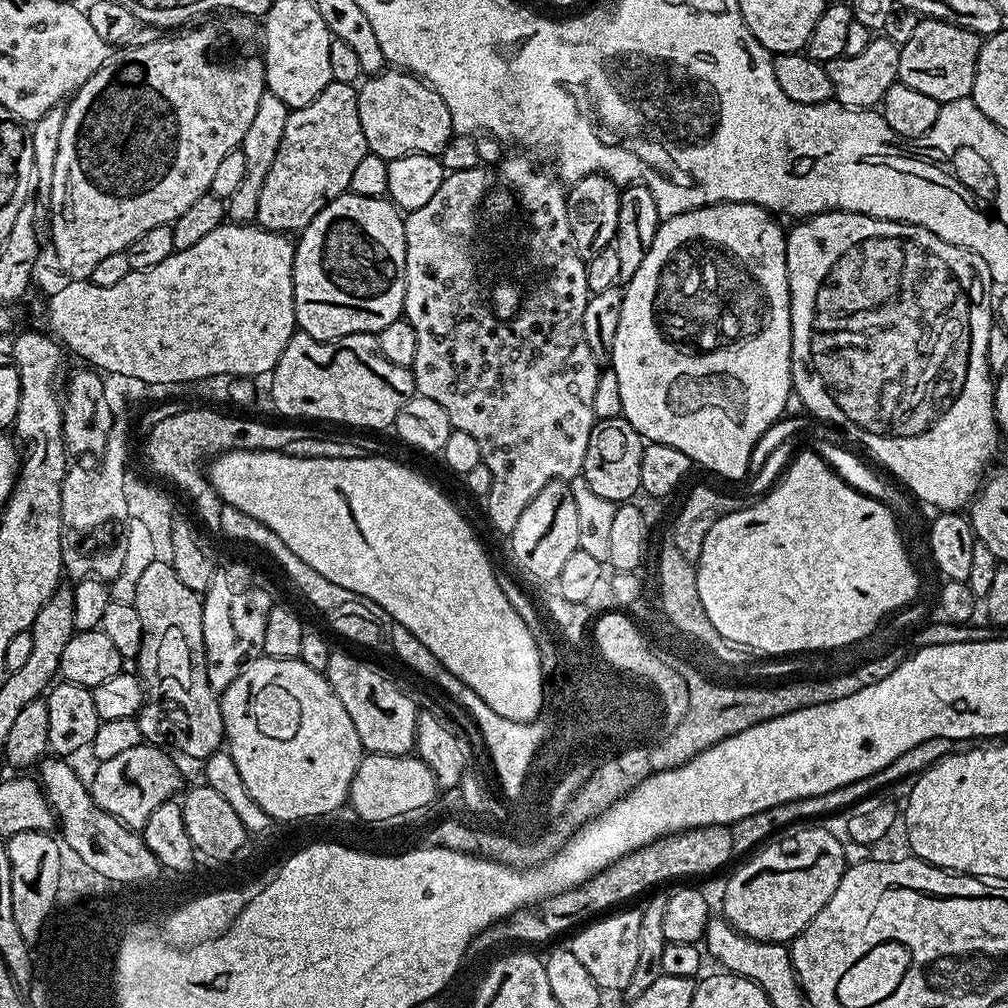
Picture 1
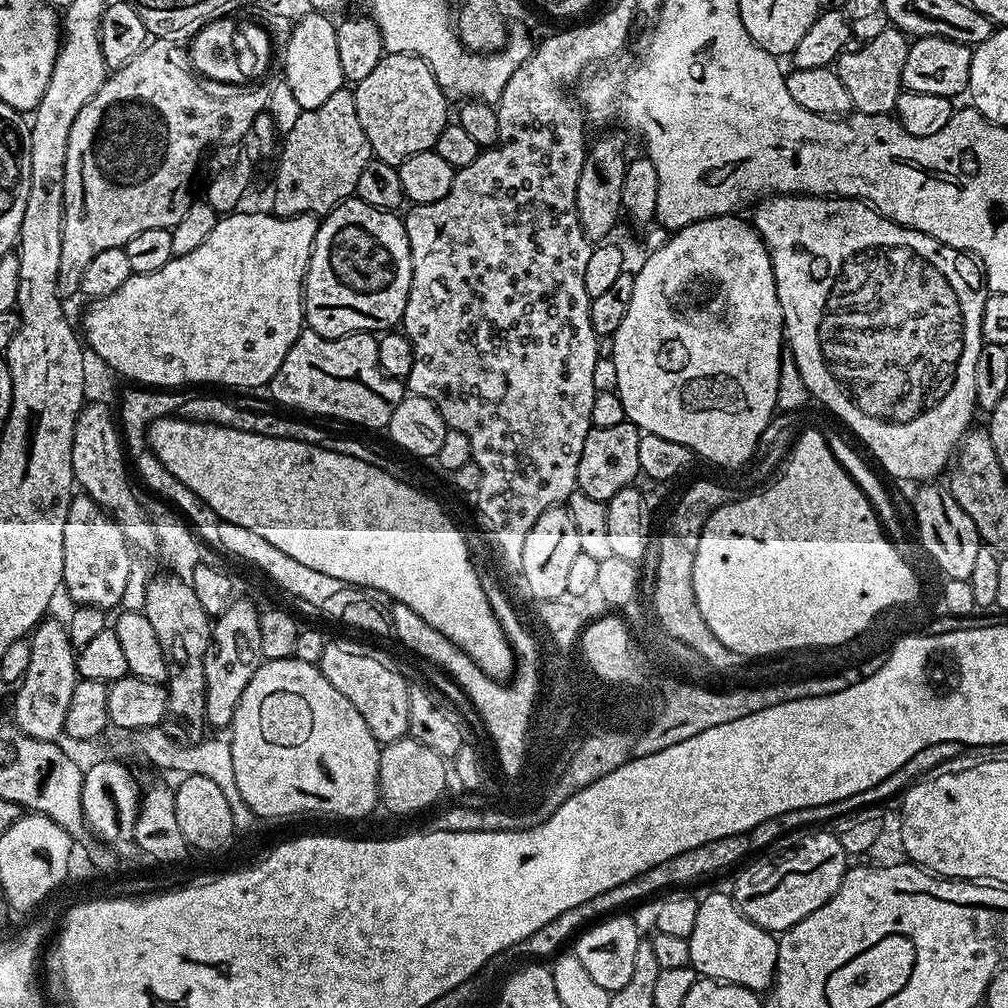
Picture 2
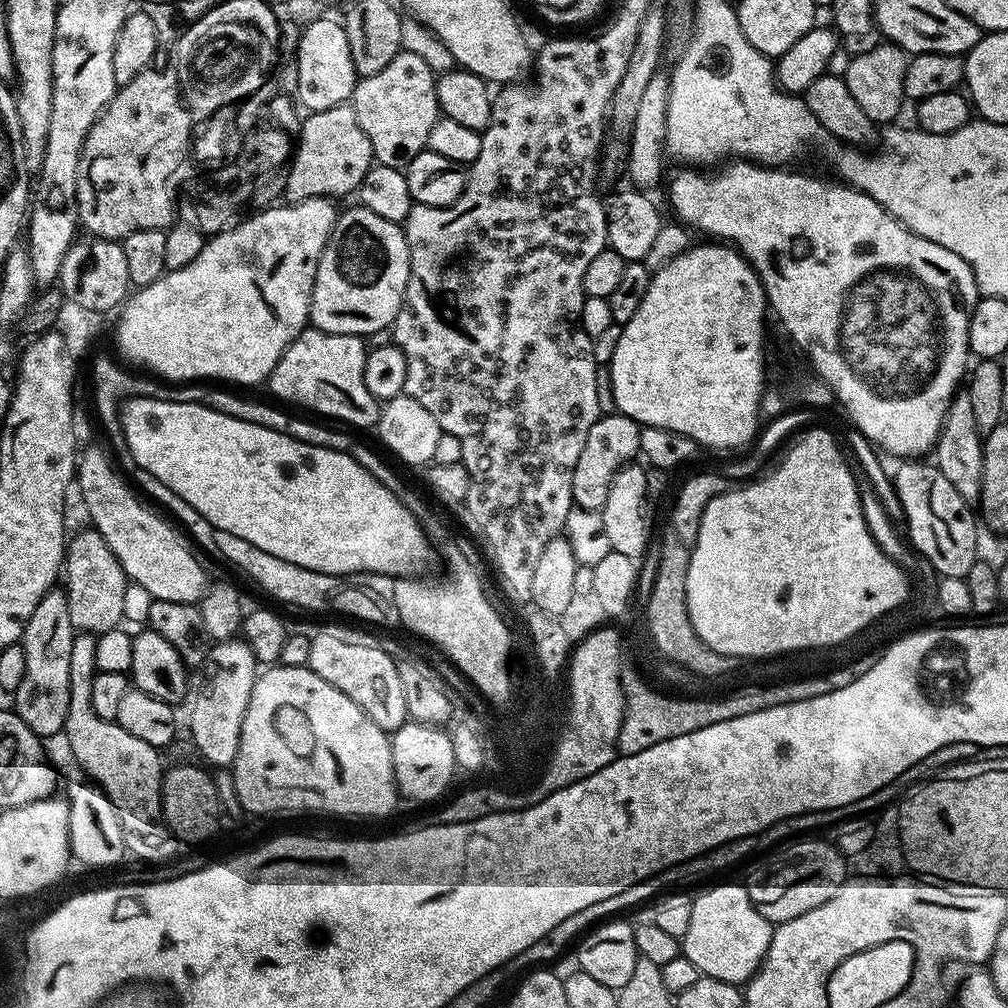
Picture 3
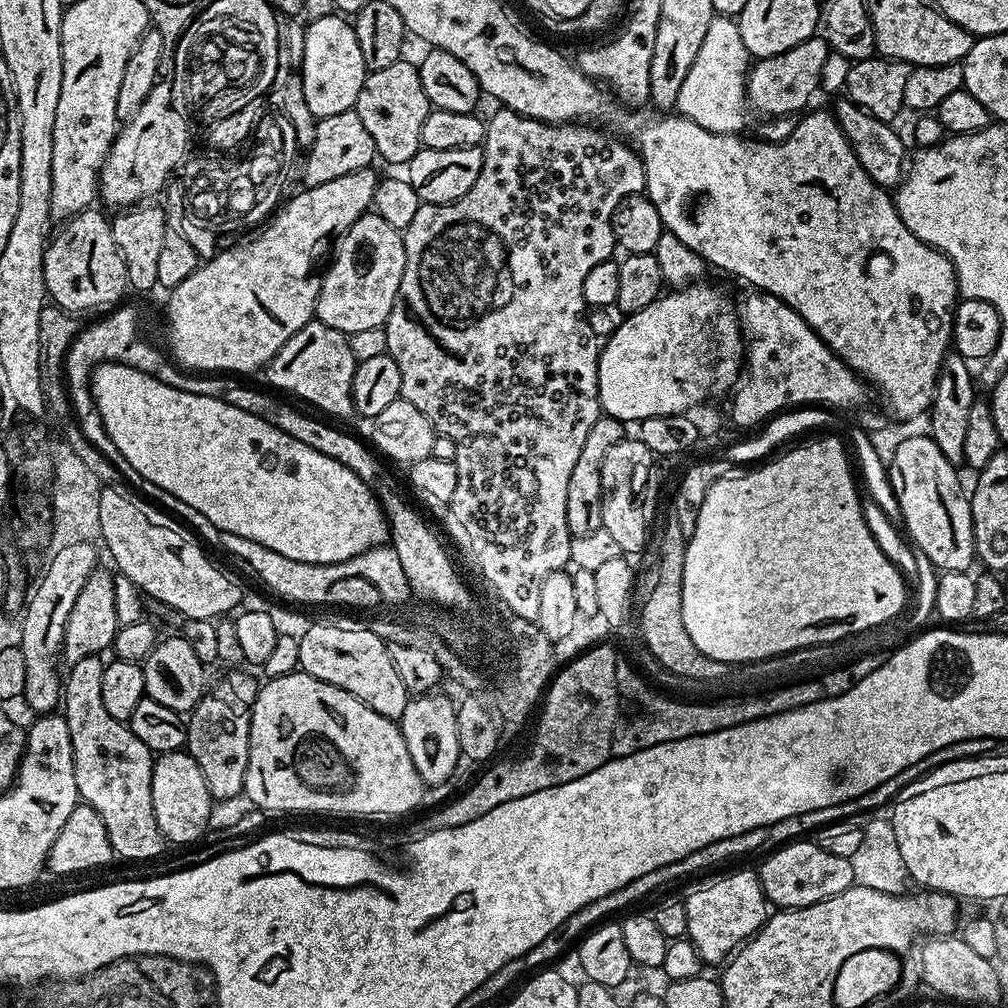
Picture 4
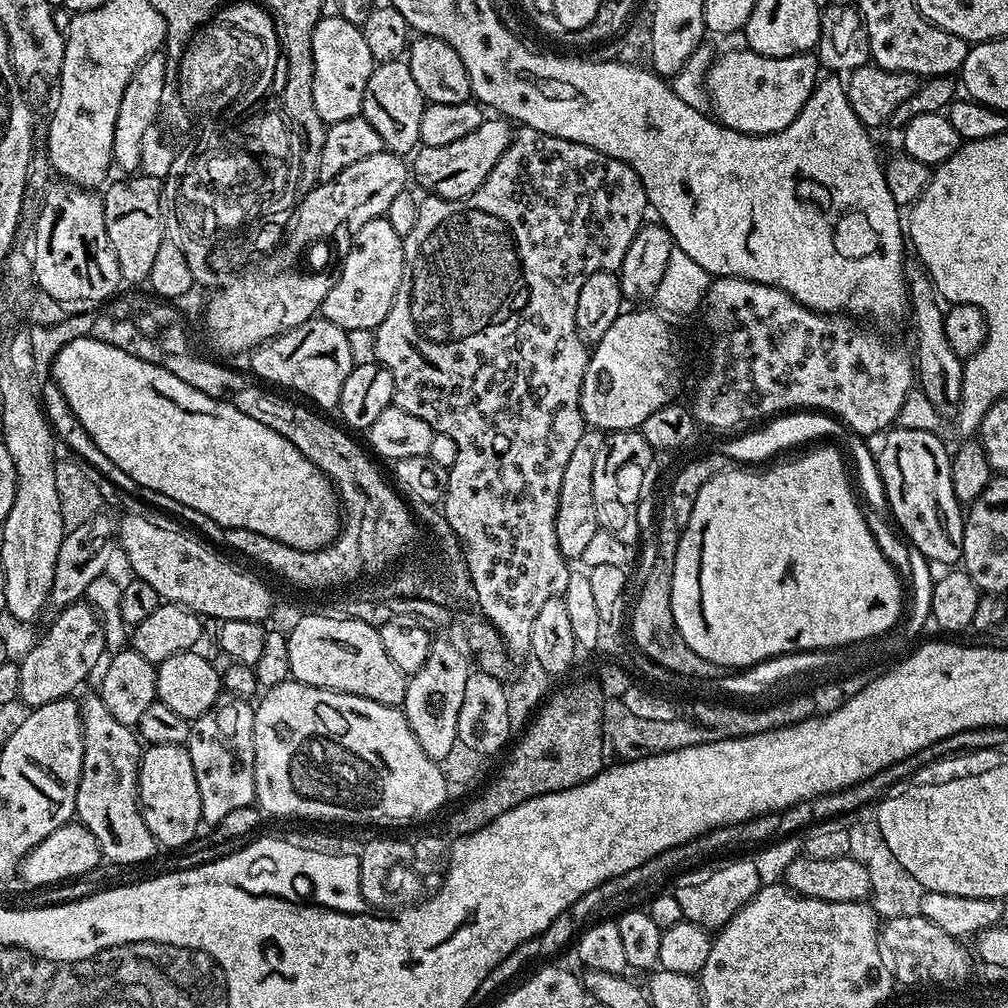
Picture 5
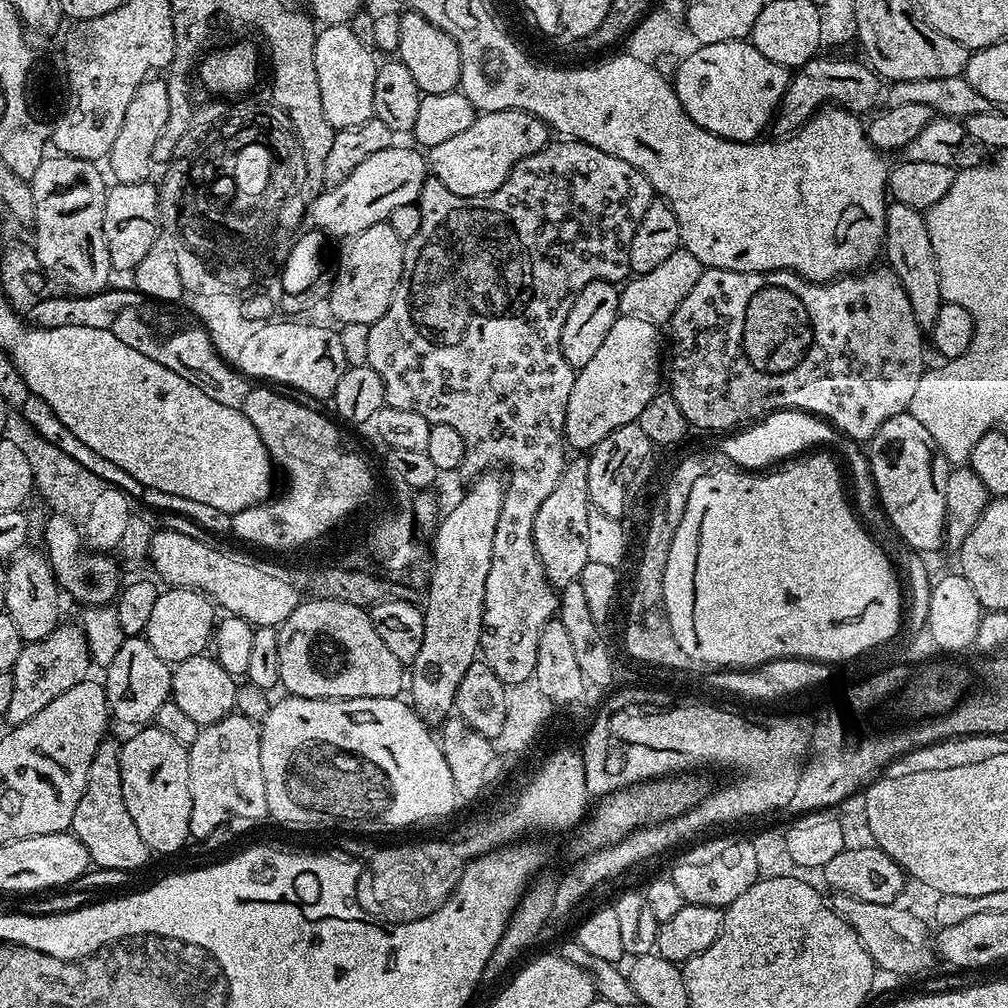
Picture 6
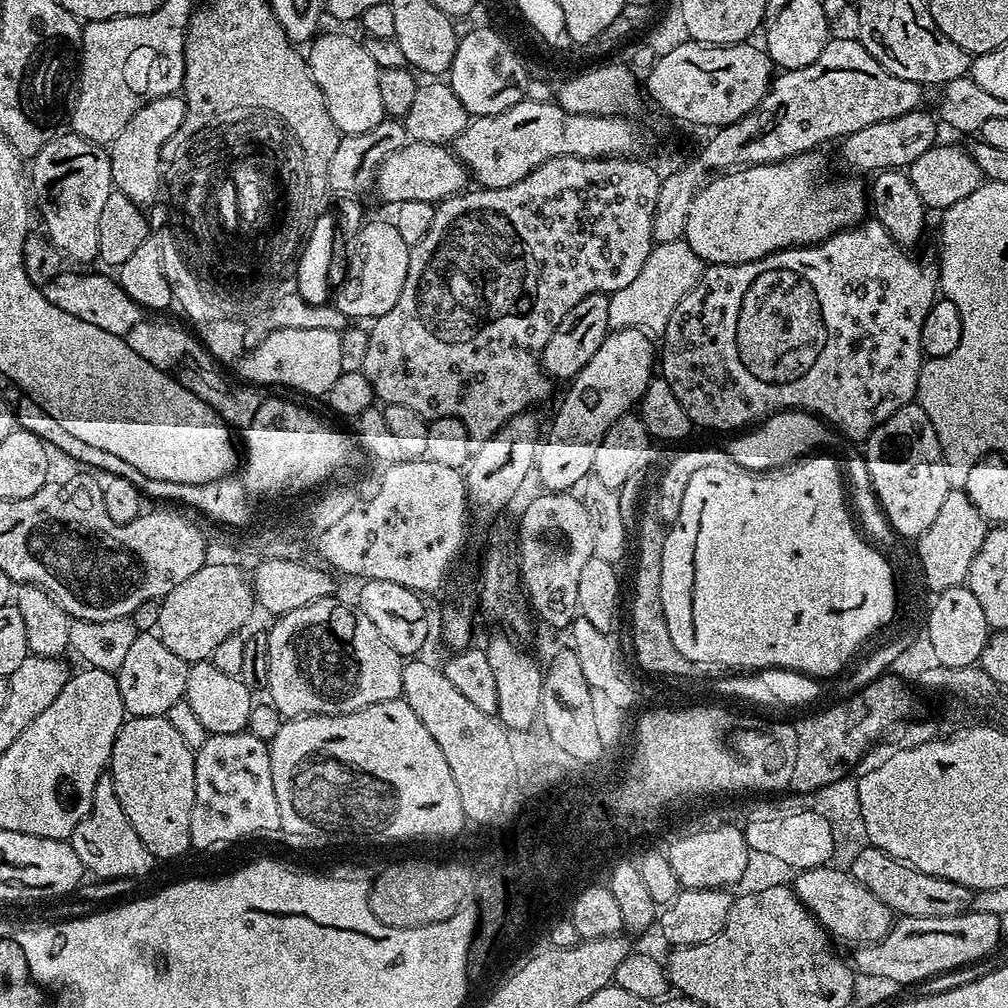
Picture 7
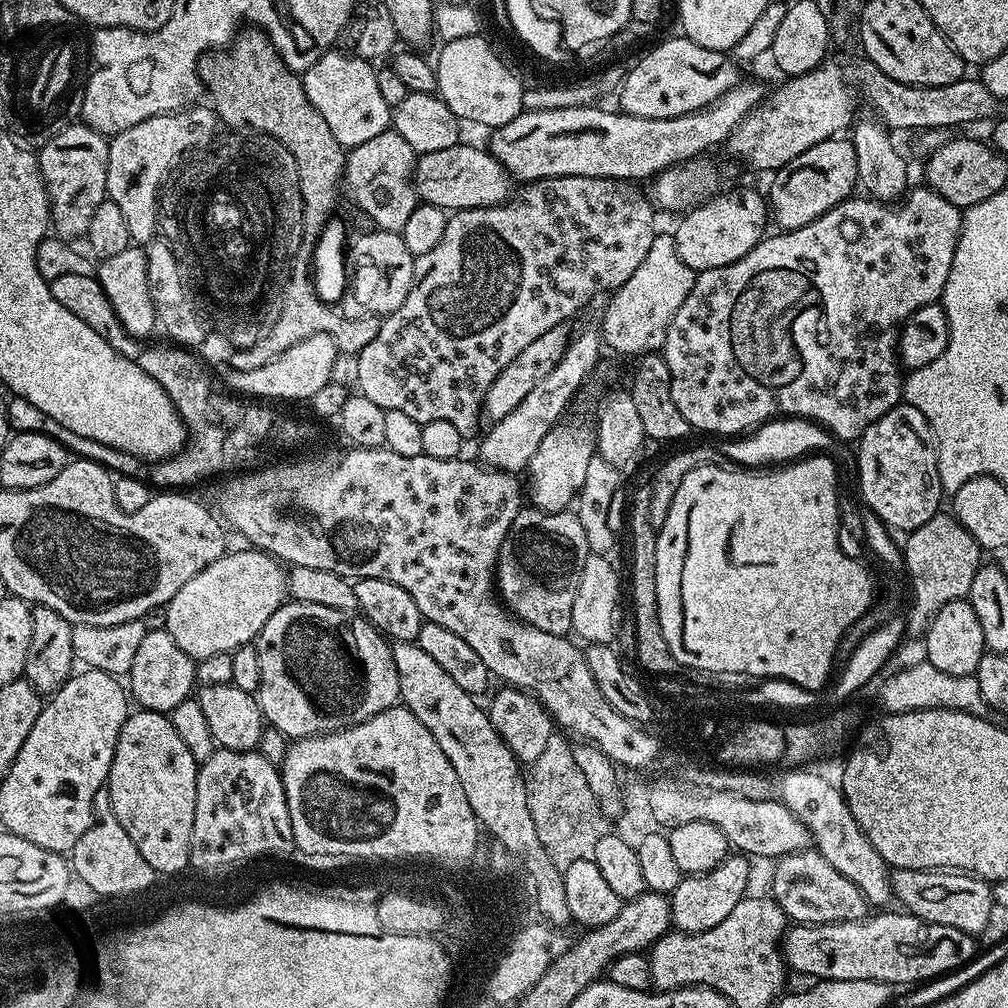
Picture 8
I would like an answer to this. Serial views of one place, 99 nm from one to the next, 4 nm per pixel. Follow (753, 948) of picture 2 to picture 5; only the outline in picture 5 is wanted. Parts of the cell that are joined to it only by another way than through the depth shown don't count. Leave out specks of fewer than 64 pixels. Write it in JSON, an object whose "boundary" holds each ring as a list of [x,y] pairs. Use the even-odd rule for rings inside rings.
{"boundary":[[[755,859],[732,860],[705,876],[679,876],[675,877],[676,885],[671,885],[670,891],[674,898],[678,898],[684,919],[709,930],[719,930],[728,924],[738,909],[746,906],[746,902],[750,902],[750,898],[754,898],[756,891],[762,887],[760,865]]]}

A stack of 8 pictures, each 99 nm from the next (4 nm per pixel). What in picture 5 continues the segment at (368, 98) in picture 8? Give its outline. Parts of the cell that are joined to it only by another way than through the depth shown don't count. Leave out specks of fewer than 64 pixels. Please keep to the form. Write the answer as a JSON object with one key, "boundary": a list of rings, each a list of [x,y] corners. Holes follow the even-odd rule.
{"boundary":[[[338,14],[321,15],[318,26],[314,26],[314,110],[324,119],[325,125],[342,122],[346,118],[361,115],[366,82],[374,61],[361,29],[355,28],[346,18]]]}

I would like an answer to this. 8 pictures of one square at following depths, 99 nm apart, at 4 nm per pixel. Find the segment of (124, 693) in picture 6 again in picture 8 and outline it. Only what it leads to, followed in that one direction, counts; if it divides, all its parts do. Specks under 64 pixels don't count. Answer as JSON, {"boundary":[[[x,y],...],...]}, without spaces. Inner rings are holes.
{"boundary":[[[165,629],[145,631],[138,651],[134,653],[134,666],[130,666],[126,677],[127,687],[130,689],[130,696],[136,700],[141,709],[149,712],[163,712],[170,714],[178,702],[189,699],[197,687],[196,679],[197,661],[187,656],[182,650],[178,650],[178,642],[170,638]]]}

